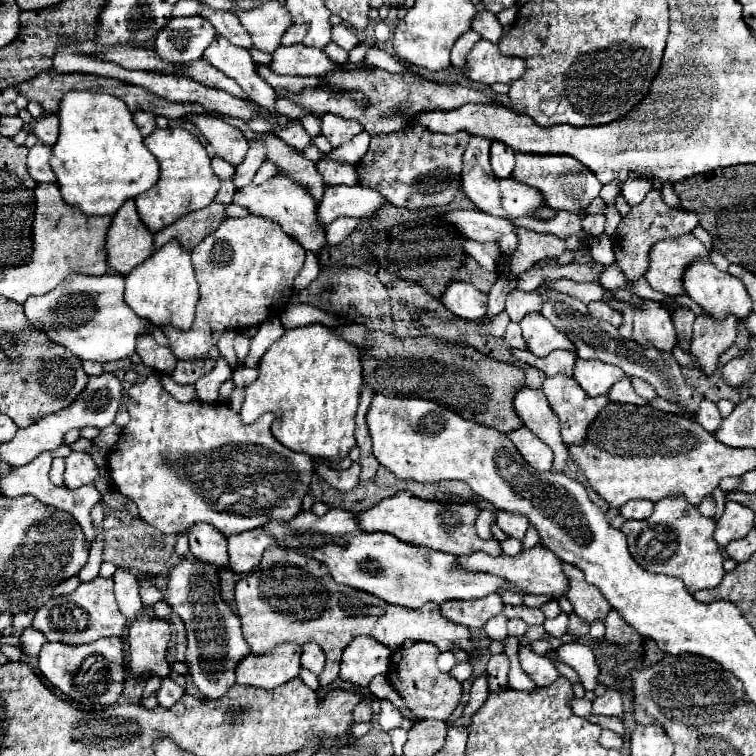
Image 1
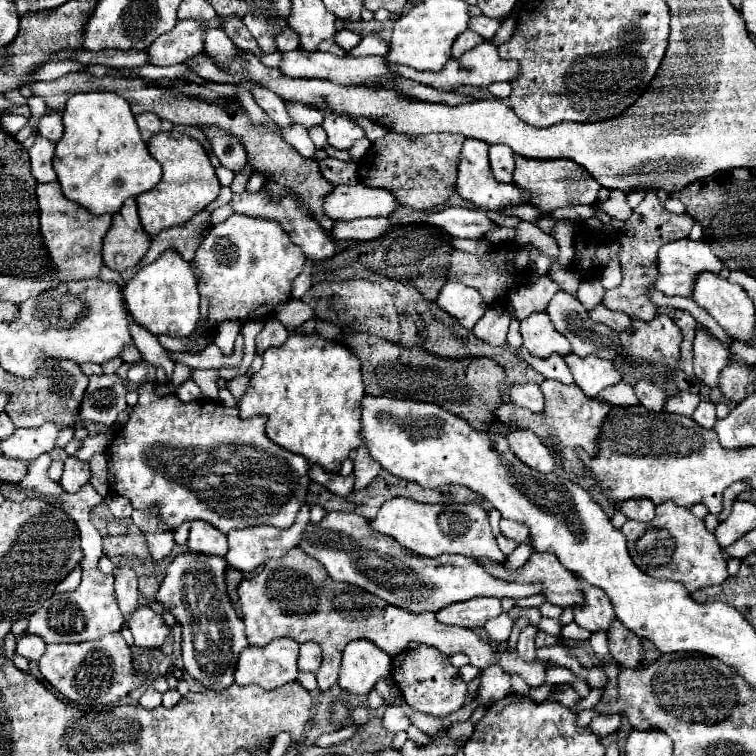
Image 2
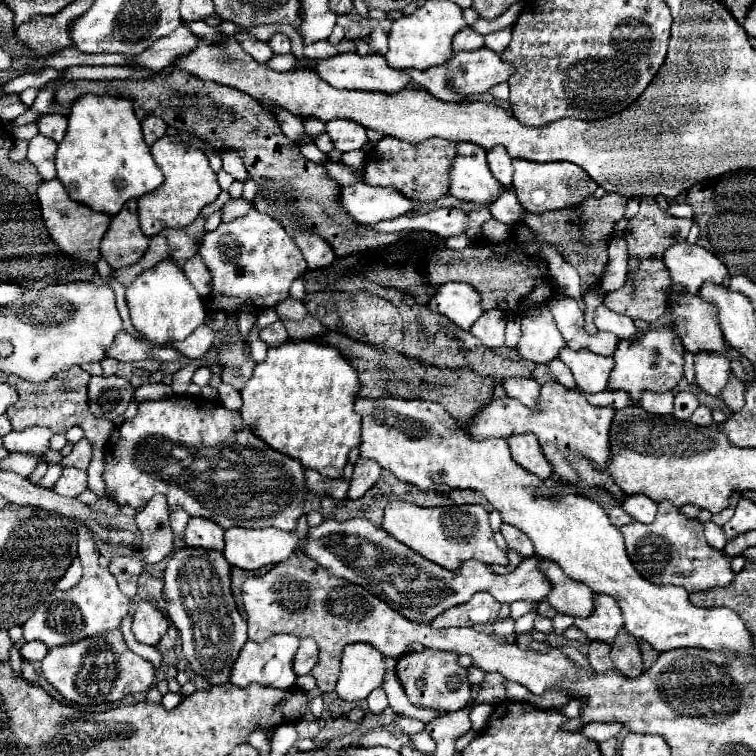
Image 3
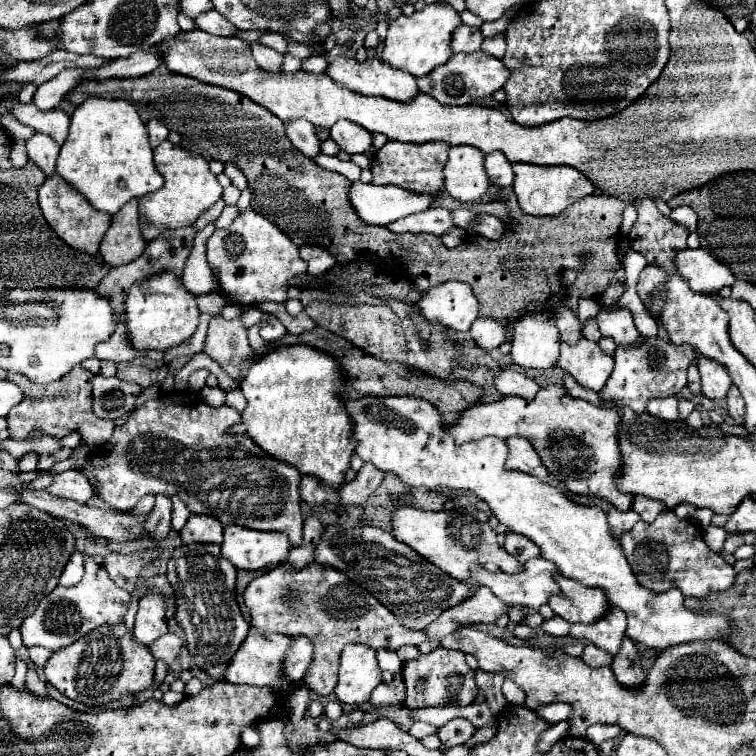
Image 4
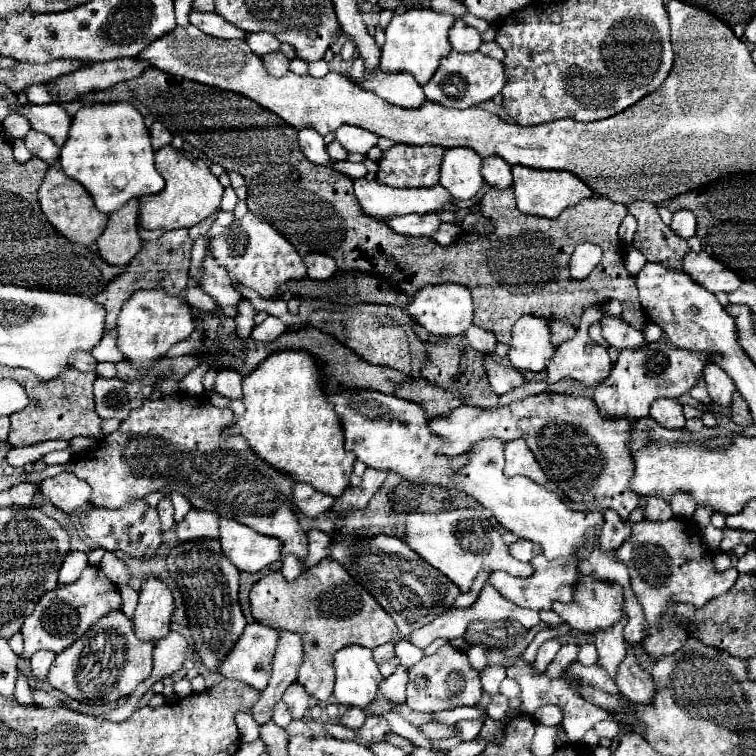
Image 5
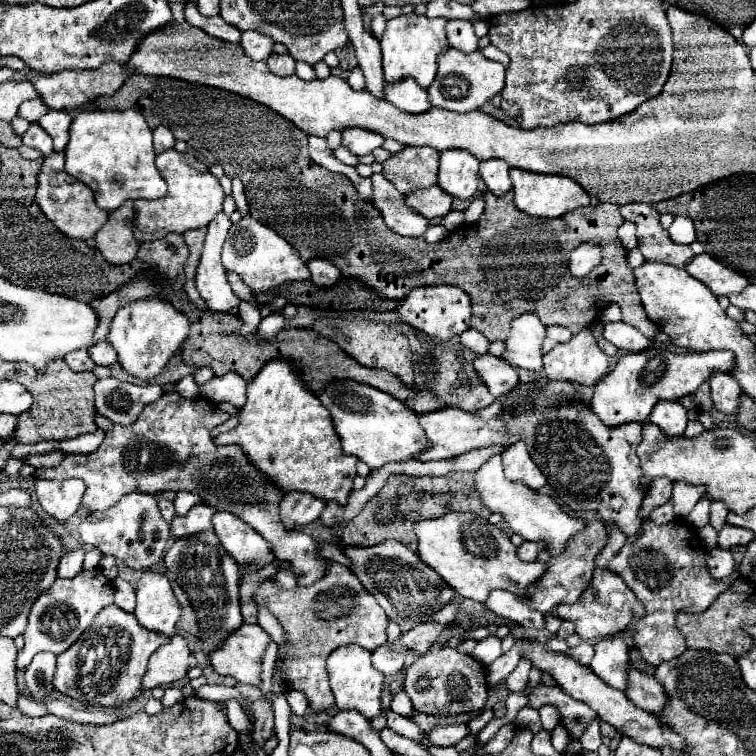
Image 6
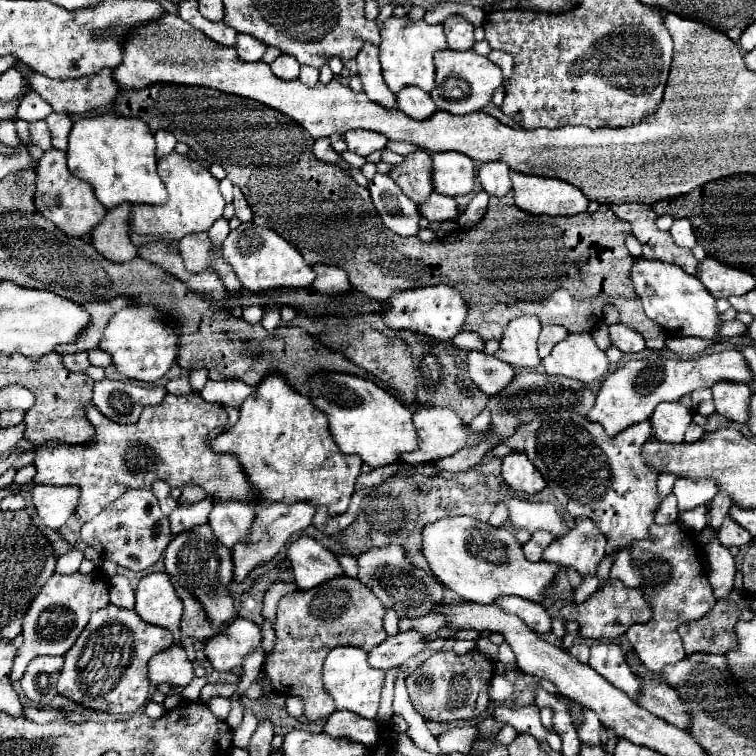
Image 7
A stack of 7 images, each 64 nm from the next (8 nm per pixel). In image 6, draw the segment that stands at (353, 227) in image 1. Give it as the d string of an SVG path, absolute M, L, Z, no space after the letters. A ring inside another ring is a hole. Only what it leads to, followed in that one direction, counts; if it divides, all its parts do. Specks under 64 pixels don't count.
M384 174L372 176L372 190L374 202L390 230L400 236L422 236L426 232L428 220L410 206L404 206L406 196L398 192L392 182L384 178Z

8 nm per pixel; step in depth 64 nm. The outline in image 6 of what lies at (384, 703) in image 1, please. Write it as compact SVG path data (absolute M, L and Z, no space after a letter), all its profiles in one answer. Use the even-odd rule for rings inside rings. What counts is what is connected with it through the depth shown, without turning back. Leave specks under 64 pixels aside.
M452 724L452 726L440 726L430 732L430 740L436 746L456 746L462 738L470 734L470 728L466 724Z

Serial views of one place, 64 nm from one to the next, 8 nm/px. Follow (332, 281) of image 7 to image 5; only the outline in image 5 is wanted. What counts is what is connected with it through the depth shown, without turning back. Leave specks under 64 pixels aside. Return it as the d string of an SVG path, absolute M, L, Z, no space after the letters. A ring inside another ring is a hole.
M306 254L304 264L308 266L308 276L312 280L328 280L336 272L336 262L326 254Z

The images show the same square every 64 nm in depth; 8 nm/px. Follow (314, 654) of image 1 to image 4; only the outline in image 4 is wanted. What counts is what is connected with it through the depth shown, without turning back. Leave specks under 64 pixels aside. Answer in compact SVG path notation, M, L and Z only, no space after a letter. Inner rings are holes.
M292 636L292 646L282 658L282 674L290 678L290 682L300 682L312 658L312 642L306 636Z

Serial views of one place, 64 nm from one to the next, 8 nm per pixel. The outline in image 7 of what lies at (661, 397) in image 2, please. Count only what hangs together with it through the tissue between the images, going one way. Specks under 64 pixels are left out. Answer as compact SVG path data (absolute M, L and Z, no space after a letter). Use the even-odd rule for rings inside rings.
M678 402L660 404L652 414L652 424L656 438L666 444L682 444L684 432L692 422L692 412Z

